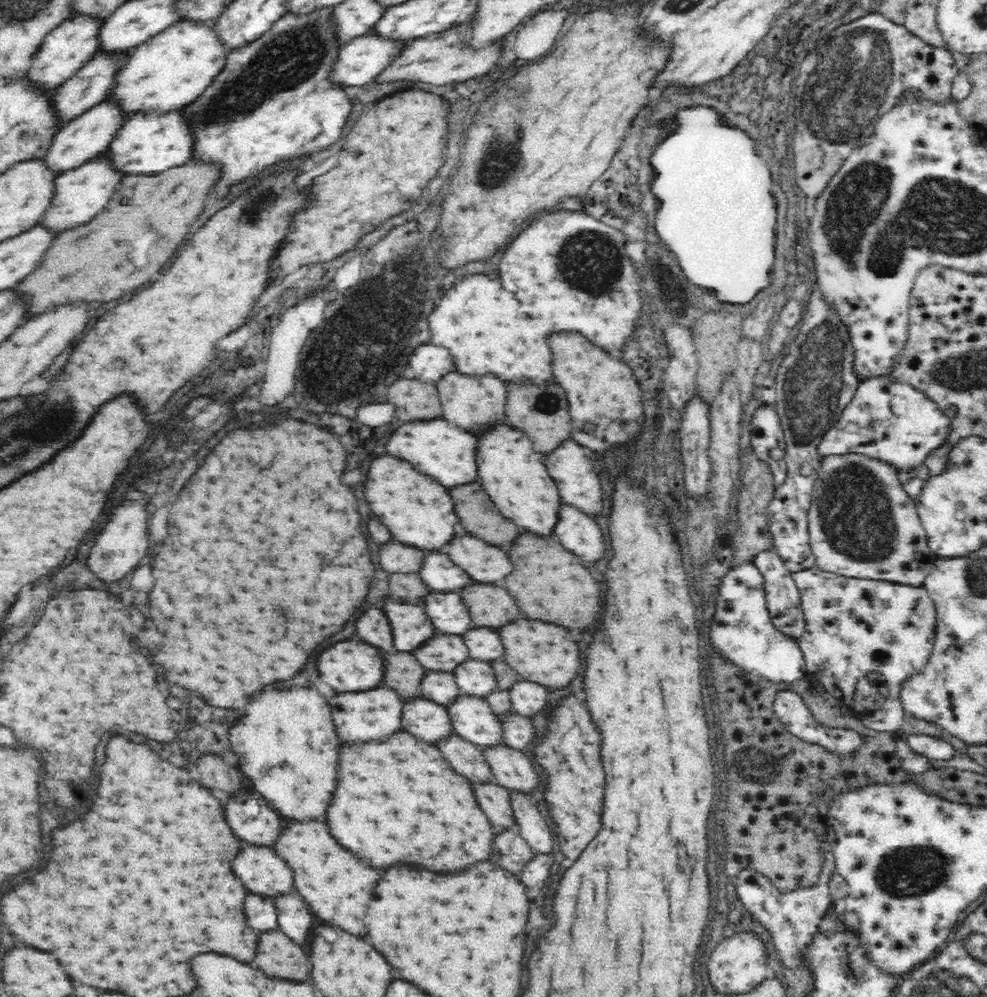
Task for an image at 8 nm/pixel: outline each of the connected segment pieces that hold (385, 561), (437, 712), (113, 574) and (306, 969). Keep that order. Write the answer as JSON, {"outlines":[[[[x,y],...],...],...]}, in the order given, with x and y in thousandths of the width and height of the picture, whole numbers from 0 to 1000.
{"outlines":[[[[391,546],[385,552],[385,564],[393,574],[426,574],[430,566],[430,552],[411,546]]],[[[419,702],[409,708],[407,728],[411,734],[417,734],[434,746],[458,738],[458,722],[454,710],[434,702]]],[[[132,491],[128,499],[128,506],[116,514],[105,532],[99,536],[97,546],[91,550],[91,558],[87,562],[89,572],[95,574],[103,584],[118,584],[126,580],[150,554],[150,516],[146,510],[146,502],[142,499],[140,491]]],[[[286,935],[263,937],[259,967],[272,979],[284,979],[292,983],[308,983],[316,973],[314,961],[306,949]]]]}

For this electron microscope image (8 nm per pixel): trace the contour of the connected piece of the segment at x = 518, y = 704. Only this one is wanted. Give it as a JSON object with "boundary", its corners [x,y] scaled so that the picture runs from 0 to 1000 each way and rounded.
{"boundary":[[[525,684],[517,692],[517,698],[519,698],[520,714],[526,717],[529,716],[529,718],[539,719],[555,710],[557,694],[547,686]]]}

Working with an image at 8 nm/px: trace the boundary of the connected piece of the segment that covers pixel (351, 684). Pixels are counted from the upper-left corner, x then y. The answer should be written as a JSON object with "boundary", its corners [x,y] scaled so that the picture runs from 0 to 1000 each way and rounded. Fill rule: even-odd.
{"boundary":[[[357,642],[342,644],[334,652],[330,652],[322,664],[328,684],[332,684],[342,694],[371,694],[385,688],[389,684],[389,668],[389,656],[383,656],[383,650]]]}

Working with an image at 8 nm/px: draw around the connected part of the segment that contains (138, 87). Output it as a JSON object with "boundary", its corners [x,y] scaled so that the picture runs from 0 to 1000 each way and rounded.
{"boundary":[[[183,20],[168,28],[162,34],[154,36],[152,40],[134,49],[133,58],[129,60],[125,71],[118,81],[118,88],[109,97],[116,97],[122,101],[122,105],[134,114],[140,111],[151,111],[160,109],[171,111],[172,109],[182,109],[190,103],[197,102],[227,71],[231,58],[231,47],[227,40],[222,38],[218,30],[219,20]]]}

